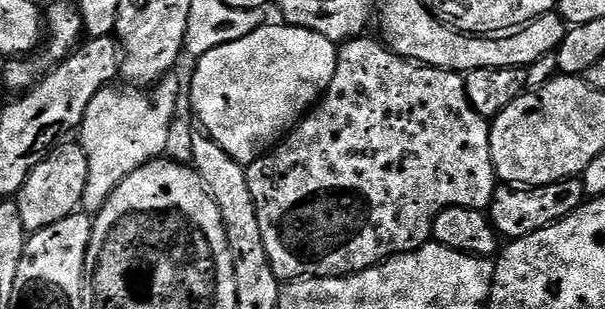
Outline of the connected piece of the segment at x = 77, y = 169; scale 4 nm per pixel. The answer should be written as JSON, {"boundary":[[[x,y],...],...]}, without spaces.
{"boundary":[[[59,144],[48,153],[37,168],[25,180],[17,195],[17,205],[23,229],[34,232],[41,228],[49,228],[49,224],[57,224],[57,220],[65,220],[70,214],[80,209],[87,179],[87,157],[82,146]]]}

